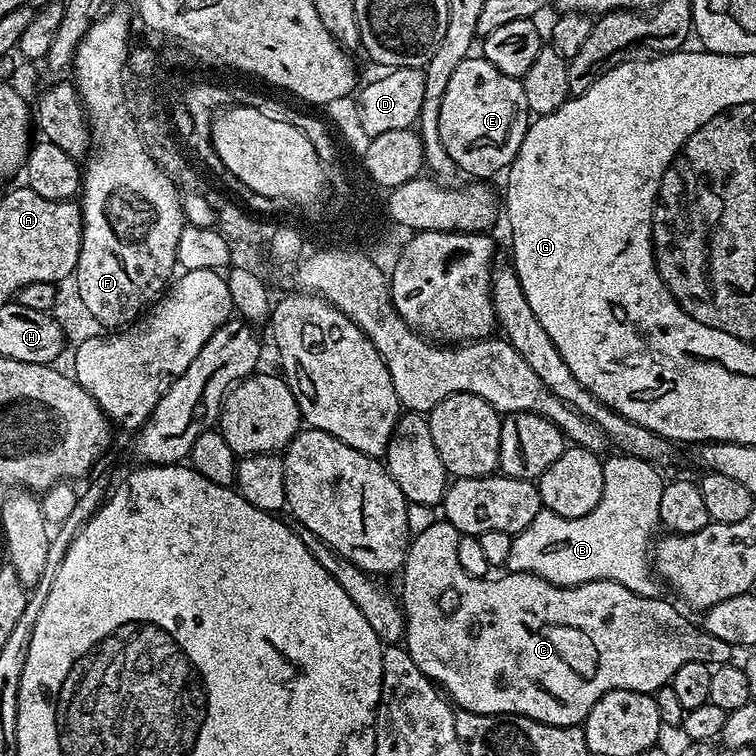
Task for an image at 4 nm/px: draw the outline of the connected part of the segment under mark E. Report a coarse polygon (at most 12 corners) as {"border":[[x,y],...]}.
{"border":[[472,54],[436,132],[471,177],[503,173],[528,133],[523,83]]}

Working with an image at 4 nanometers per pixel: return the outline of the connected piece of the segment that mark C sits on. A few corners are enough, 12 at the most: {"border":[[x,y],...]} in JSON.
{"border":[[437,518],[414,666],[465,712],[583,725],[733,645],[613,580],[497,580]]}

